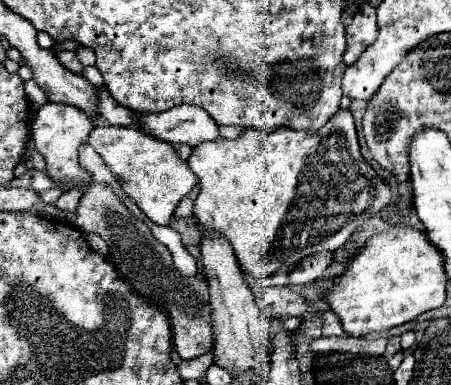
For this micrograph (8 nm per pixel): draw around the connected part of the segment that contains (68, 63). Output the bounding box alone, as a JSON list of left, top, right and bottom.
[56,50,82,74]

